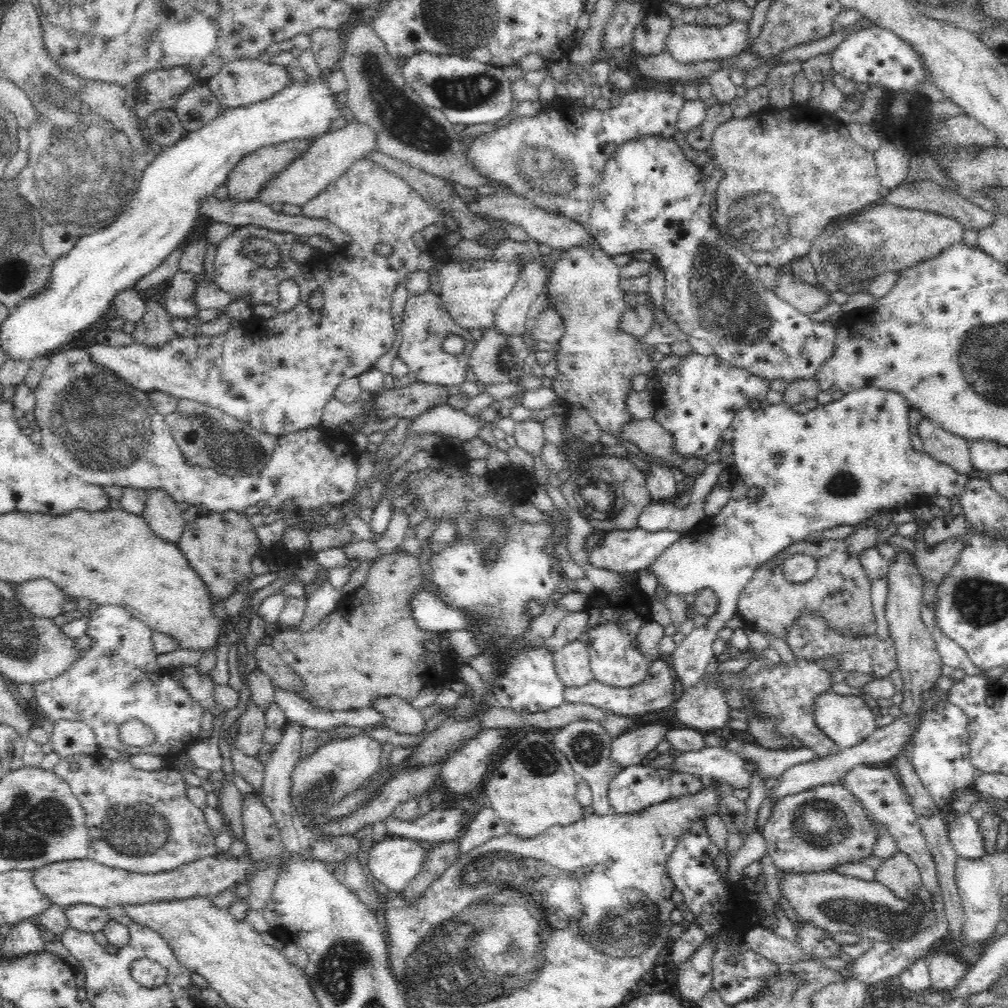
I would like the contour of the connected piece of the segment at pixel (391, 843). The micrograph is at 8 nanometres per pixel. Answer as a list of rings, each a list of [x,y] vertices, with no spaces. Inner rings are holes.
[[[386,836],[371,846],[365,868],[372,880],[400,893],[420,872],[425,845],[409,838]]]

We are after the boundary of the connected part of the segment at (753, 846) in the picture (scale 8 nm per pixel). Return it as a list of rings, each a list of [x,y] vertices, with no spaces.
[[[754,828],[754,830],[746,837],[745,843],[729,860],[727,878],[731,884],[738,884],[743,875],[743,868],[748,864],[759,861],[762,856],[766,856],[767,846],[762,830]]]

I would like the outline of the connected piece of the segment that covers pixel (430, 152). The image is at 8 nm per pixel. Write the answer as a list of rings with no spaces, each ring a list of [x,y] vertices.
[[[371,22],[358,24],[343,35],[346,50],[337,68],[348,81],[347,104],[354,119],[376,132],[376,151],[466,188],[486,184],[480,173],[465,161],[466,146],[460,142],[453,124],[441,110],[423,104],[420,96],[405,82],[400,64],[377,38]]]

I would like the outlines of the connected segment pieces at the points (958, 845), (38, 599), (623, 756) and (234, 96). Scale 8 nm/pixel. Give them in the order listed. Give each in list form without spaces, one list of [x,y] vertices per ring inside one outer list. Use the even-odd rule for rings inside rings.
[[[942,808],[945,813],[944,820],[947,824],[947,833],[950,842],[960,858],[977,859],[988,854],[982,846],[983,838],[979,831],[978,821],[969,813],[954,813],[950,815],[951,808]]]
[[[46,578],[15,585],[15,597],[34,616],[45,619],[63,614],[62,606],[68,601],[59,587]]]
[[[656,722],[626,731],[612,740],[610,757],[619,768],[627,768],[647,761],[647,754],[665,738],[666,726]]]
[[[239,59],[228,62],[222,69],[206,80],[213,96],[219,101],[222,109],[232,109],[240,106],[250,106],[256,102],[269,100],[280,93],[280,90],[288,88],[294,82],[288,71],[281,65],[264,64],[260,60]]]

